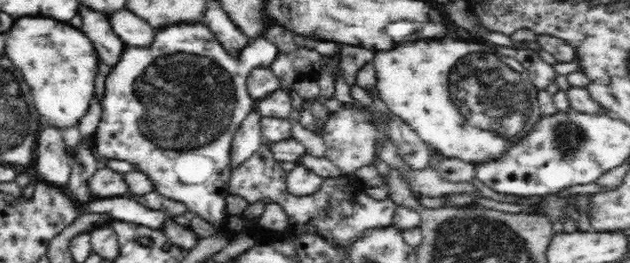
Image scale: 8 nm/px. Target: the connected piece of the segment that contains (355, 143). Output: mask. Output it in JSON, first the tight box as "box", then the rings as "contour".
{"box":[322,96,434,176],"contour":[[[354,96],[350,102],[342,102],[338,106],[338,110],[329,112],[322,127],[322,138],[329,148],[326,156],[332,159],[338,167],[342,167],[347,176],[350,176],[356,167],[368,164],[384,142],[394,144],[402,158],[416,168],[424,168],[428,165],[429,157],[434,153],[432,145],[428,141],[424,141],[418,135],[418,131],[414,130],[414,127],[404,121],[402,117],[398,117],[398,114],[392,110],[382,112],[374,104],[366,106],[360,100],[356,100]]]}

